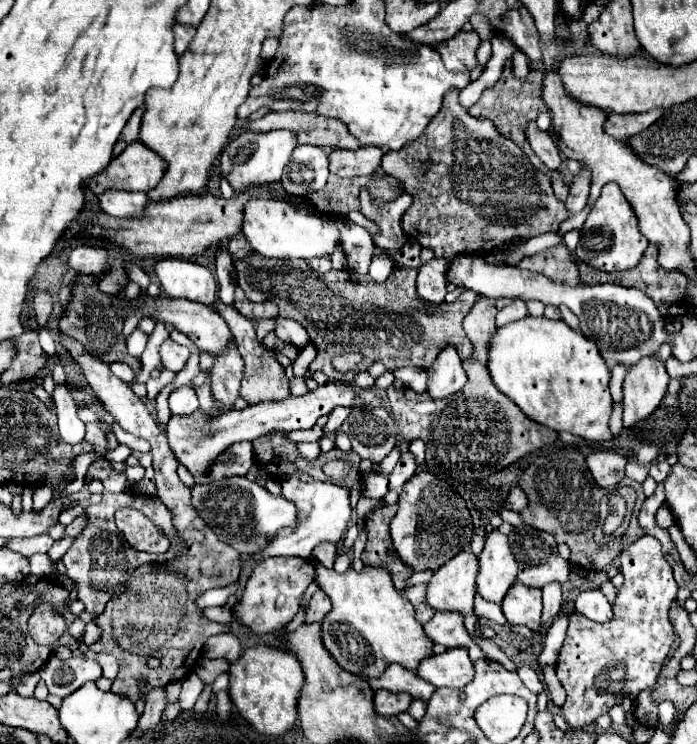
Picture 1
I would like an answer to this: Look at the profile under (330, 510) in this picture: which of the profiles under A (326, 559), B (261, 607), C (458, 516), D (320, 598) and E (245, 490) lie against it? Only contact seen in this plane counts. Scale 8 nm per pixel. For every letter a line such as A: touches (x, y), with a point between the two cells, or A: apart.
A: touches (319, 543)
B: touches (285, 555)
C: apart
D: apart
E: touches (282, 526)

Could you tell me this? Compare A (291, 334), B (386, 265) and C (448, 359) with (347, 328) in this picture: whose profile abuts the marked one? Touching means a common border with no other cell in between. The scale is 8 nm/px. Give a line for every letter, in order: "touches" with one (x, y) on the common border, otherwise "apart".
A: touches (300, 323)
B: touches (384, 280)
C: touches (440, 352)

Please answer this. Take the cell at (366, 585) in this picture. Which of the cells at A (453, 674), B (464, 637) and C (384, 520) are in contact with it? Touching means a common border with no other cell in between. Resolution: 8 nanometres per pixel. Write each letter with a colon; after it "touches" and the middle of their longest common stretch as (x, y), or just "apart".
A: touches (423, 659)
B: touches (427, 635)
C: touches (389, 575)

